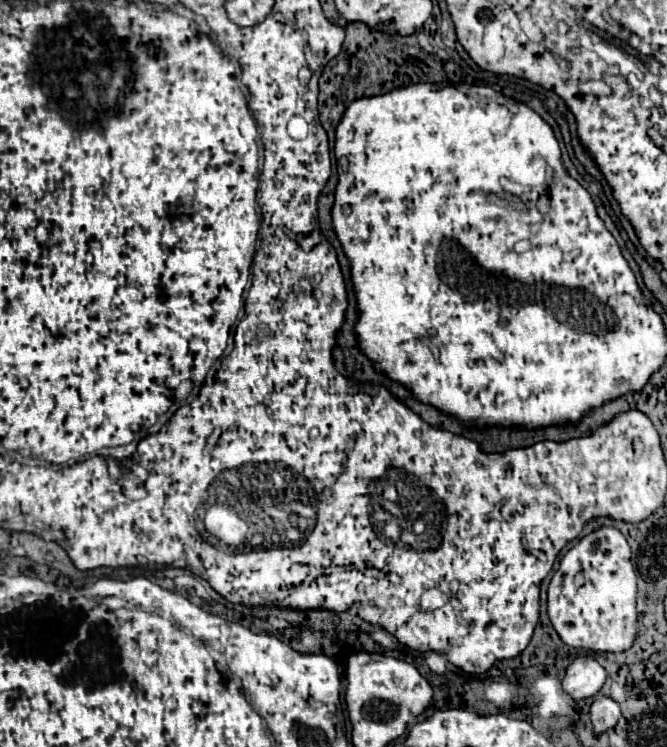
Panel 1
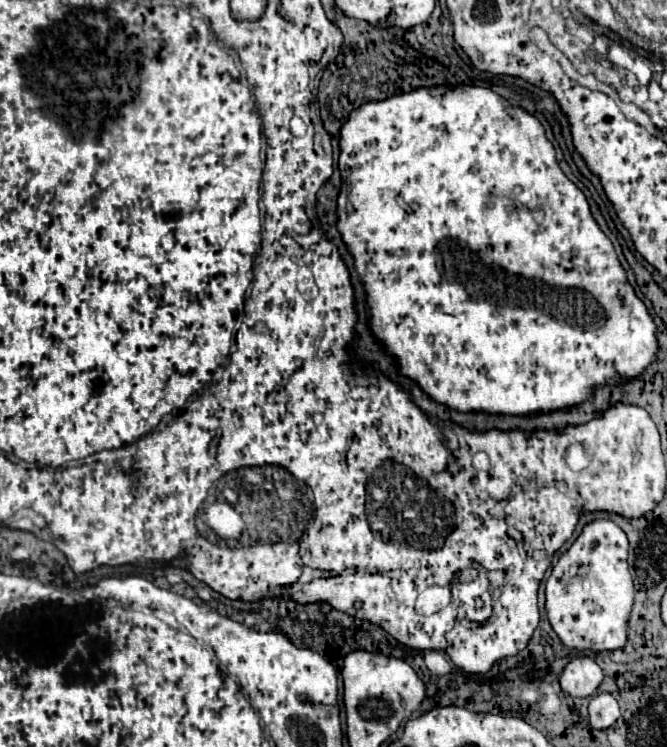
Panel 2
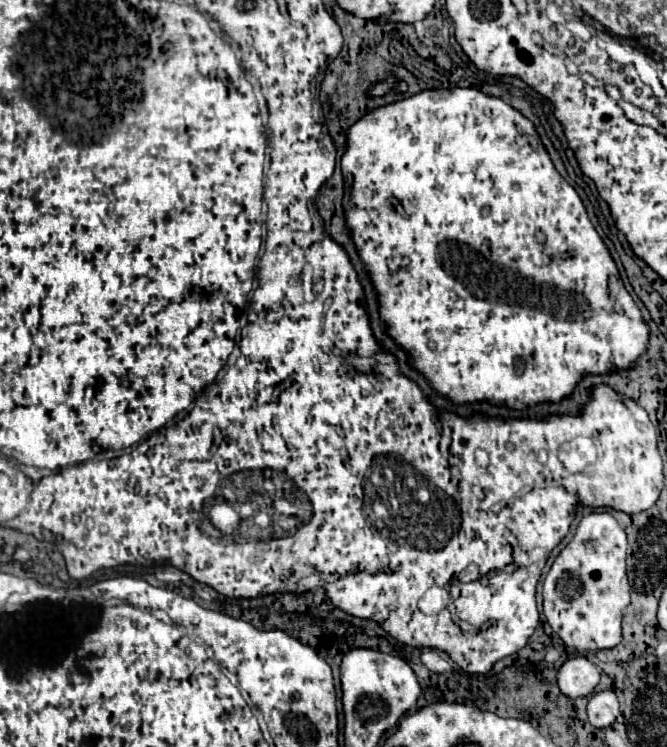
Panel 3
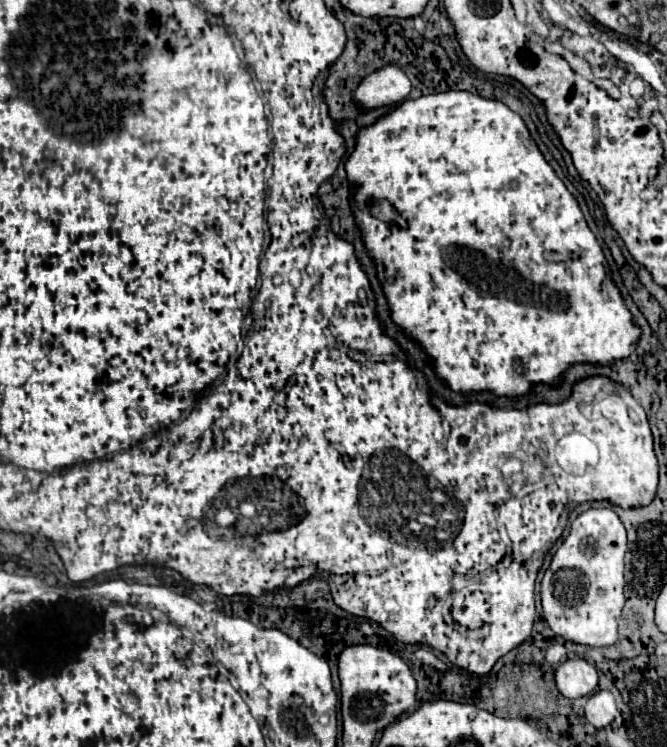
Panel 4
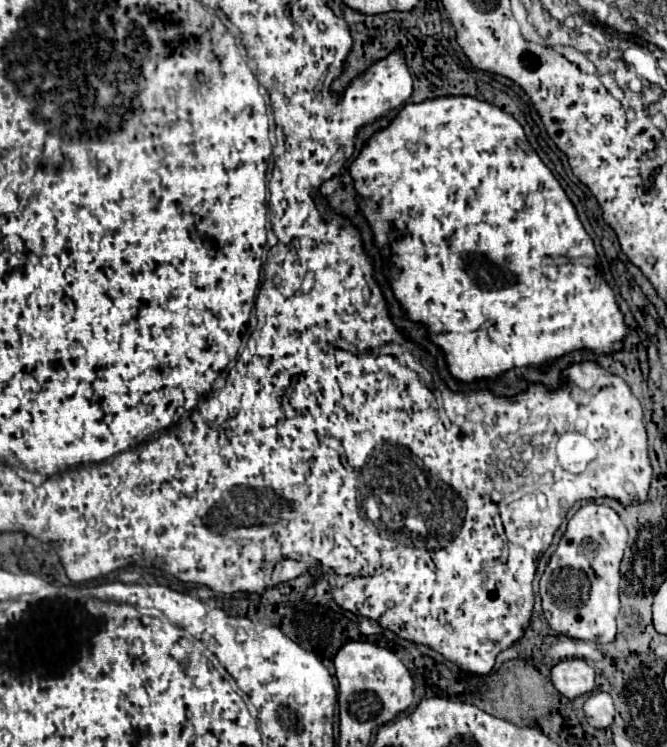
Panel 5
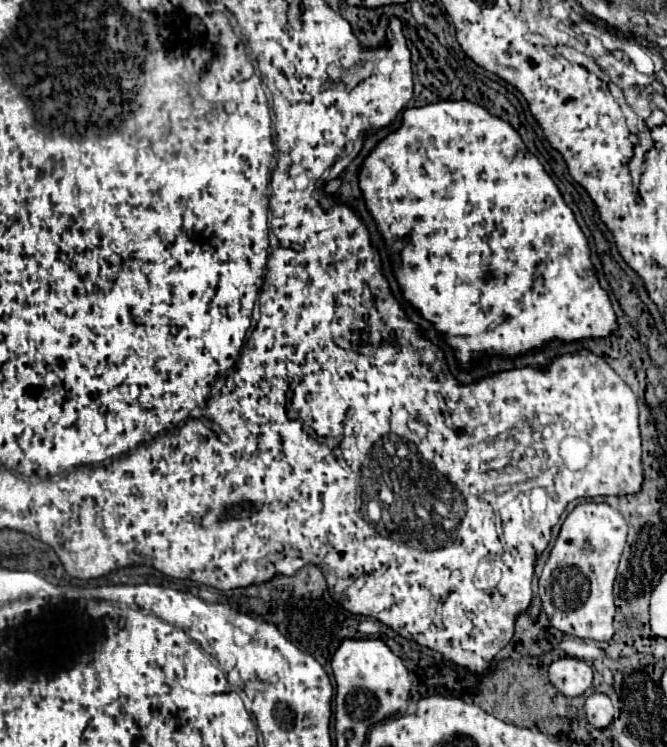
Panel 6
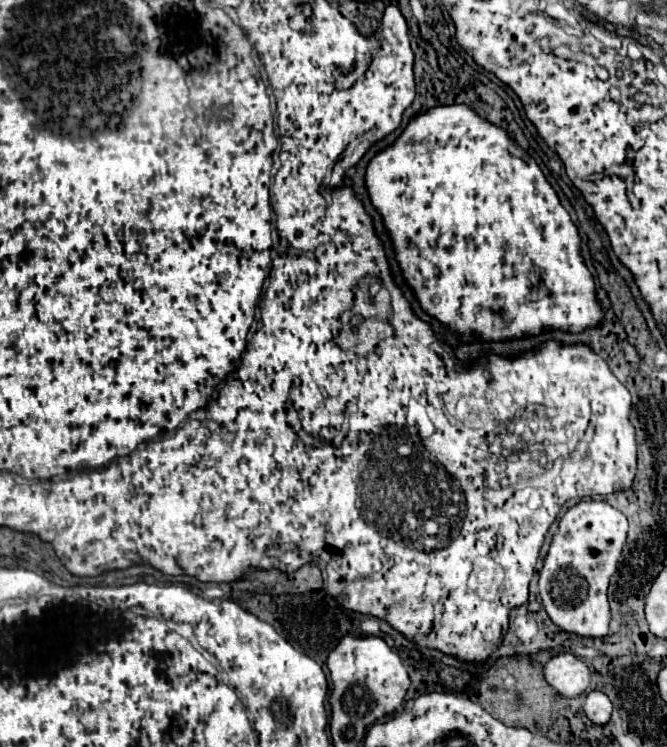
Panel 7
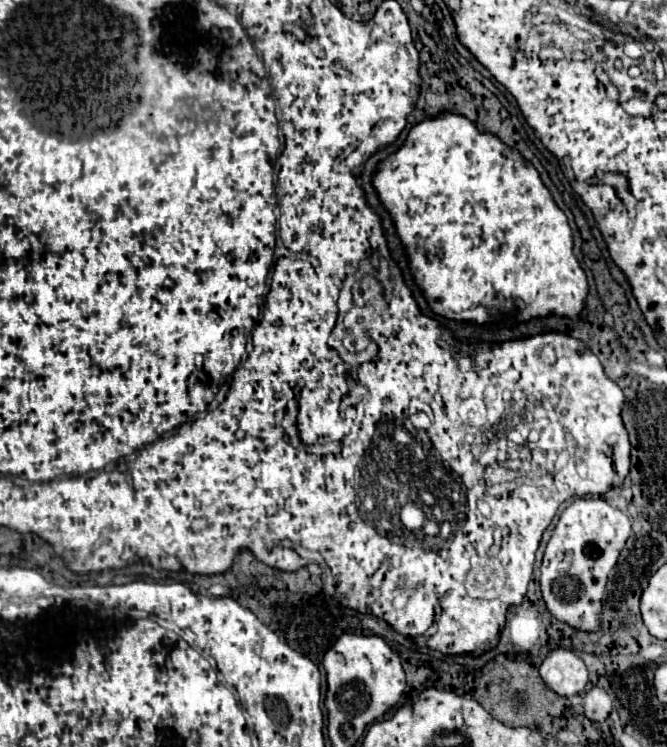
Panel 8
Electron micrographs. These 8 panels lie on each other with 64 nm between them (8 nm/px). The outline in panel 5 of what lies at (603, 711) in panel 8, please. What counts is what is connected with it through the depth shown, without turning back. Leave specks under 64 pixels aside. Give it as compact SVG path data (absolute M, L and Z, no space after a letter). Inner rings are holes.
M594 692L584 702L584 714L594 728L606 728L614 720L614 702L608 692Z

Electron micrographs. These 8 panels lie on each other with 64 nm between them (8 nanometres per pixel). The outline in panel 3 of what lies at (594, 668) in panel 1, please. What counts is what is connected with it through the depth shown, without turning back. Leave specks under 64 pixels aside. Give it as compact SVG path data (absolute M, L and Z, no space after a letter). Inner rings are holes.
M586 656L570 658L558 672L558 686L564 696L580 698L590 696L600 682L600 672Z

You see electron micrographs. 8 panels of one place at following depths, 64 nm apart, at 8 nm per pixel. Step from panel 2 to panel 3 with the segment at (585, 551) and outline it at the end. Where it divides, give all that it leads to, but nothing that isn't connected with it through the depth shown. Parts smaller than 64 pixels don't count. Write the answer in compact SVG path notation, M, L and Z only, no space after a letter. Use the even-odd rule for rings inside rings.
M608 512L590 514L554 560L544 580L544 614L566 646L598 652L622 642L622 616L630 604L626 544L626 532Z

